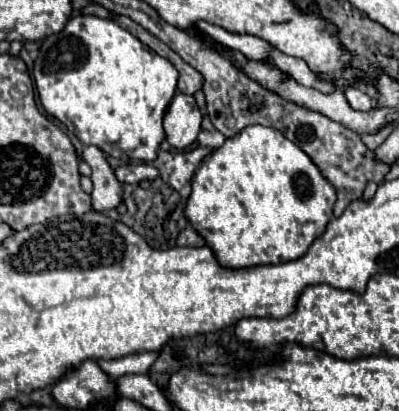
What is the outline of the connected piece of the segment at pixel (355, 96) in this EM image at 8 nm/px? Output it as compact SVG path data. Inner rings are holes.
M347 88L345 96L355 110L371 110L373 108L373 100L365 92L361 92L359 88Z

